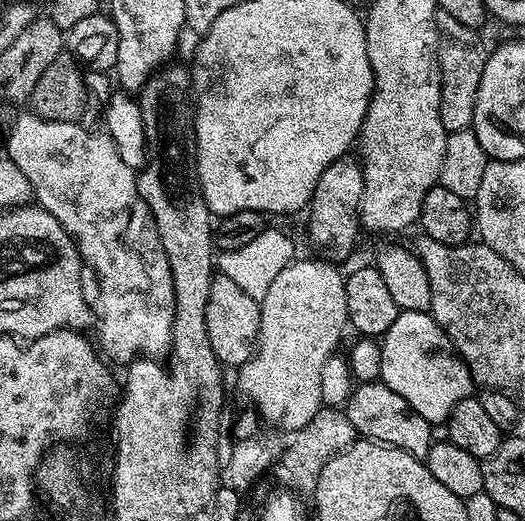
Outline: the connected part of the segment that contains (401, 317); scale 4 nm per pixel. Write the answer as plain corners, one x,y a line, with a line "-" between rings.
398,311
395,322
391,322
385,331
380,347
380,383
395,390
395,394
406,400
407,406
423,414
429,424
444,425
451,410
474,395
475,385
469,365
458,356
447,334
429,312

